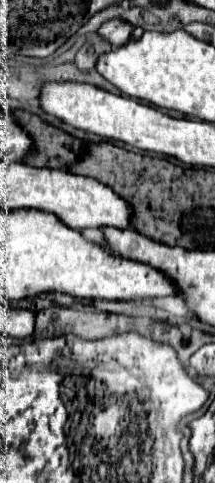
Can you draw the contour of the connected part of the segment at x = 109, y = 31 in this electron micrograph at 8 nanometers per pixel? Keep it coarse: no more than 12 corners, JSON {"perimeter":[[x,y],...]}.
{"perimeter":[[110,19],[100,35],[114,47],[130,39],[134,25],[124,19]]}

